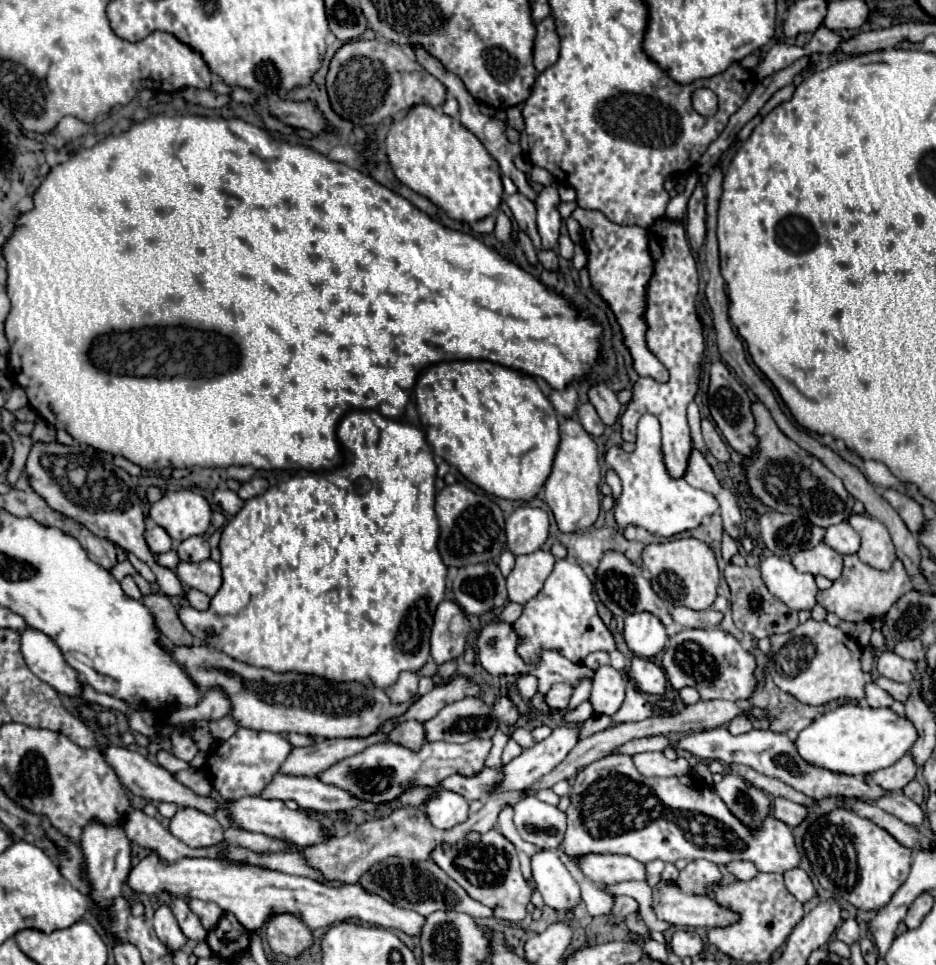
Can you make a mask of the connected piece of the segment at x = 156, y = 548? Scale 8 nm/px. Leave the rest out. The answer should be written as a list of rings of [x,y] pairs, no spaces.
[[[152,526],[150,530],[146,530],[146,542],[148,542],[148,548],[152,550],[152,554],[162,554],[172,548],[170,536],[160,526]]]

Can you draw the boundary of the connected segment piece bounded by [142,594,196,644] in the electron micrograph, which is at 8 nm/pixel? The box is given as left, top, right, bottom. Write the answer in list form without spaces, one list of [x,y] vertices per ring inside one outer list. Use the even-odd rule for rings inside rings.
[[[148,594],[148,596],[142,596],[142,602],[152,612],[156,628],[160,630],[160,634],[166,640],[170,640],[172,644],[196,644],[194,636],[180,622],[178,612],[172,606],[168,596],[164,596],[164,594]]]

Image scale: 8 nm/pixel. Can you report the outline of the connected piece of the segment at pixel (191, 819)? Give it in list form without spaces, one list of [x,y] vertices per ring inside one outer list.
[[[178,808],[170,820],[170,832],[190,848],[210,848],[224,838],[218,820],[196,808]]]

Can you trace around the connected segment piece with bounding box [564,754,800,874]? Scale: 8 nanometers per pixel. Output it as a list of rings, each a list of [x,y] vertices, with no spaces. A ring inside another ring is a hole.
[[[610,754],[584,766],[578,772],[572,786],[572,804],[566,810],[566,816],[568,832],[564,836],[564,852],[574,862],[578,862],[586,854],[628,854],[644,864],[652,862],[654,858],[660,858],[664,862],[676,862],[680,858],[706,858],[714,864],[726,864],[730,860],[750,860],[760,872],[778,874],[798,868],[800,864],[800,852],[796,848],[792,830],[784,822],[770,816],[768,820],[764,820],[764,828],[748,832],[748,828],[730,814],[720,796],[716,796],[702,778],[646,778],[636,770],[632,756],[624,754]]]

